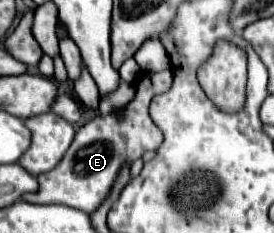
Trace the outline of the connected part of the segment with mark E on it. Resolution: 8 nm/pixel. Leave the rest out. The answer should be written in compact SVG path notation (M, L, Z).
M170 70L140 76L136 84L136 98L128 106L124 106L124 118L118 120L114 114L108 114L106 118L96 116L92 122L78 128L74 142L70 144L58 166L54 166L54 170L46 174L38 174L38 190L22 194L22 200L30 204L64 204L92 214L106 198L106 192L114 184L122 164L126 160L134 162L136 158L156 150L162 144L162 130L152 122L148 106L156 94L170 90L170 84Z

